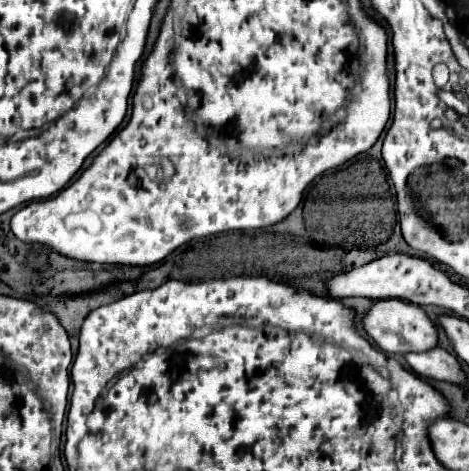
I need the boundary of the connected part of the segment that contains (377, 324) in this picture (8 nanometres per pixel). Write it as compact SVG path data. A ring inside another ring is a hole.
M385 299L377 301L373 309L367 313L363 327L369 337L385 351L385 353L423 353L427 349L437 347L439 335L437 335L437 325L427 317L423 307L413 305L413 303L403 303L401 299Z

